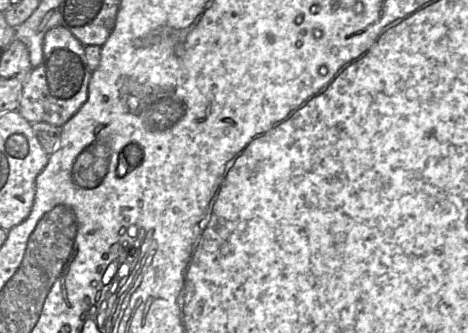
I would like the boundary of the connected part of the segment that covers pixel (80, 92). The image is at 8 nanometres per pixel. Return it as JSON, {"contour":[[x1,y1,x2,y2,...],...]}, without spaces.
{"contour":[[64,26,50,29,44,37,43,60,32,68,24,83,18,112,29,122,46,122,62,127,88,97,91,71,83,44]]}

